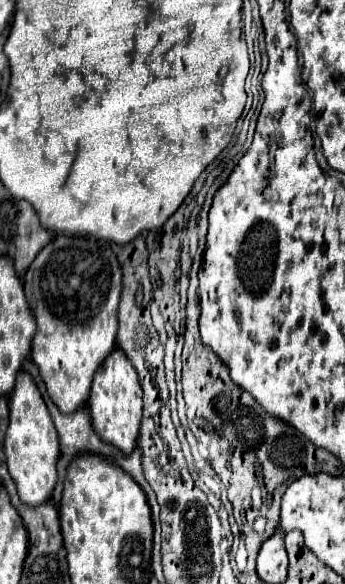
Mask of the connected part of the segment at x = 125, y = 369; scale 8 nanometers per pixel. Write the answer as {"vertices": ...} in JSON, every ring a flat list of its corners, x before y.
{"vertices":[[114,349,104,359,102,367,96,371,88,405,90,405,92,425,98,437,120,449,122,455,130,455,136,447,142,423,142,387,138,381,138,373,124,355,124,351]]}

